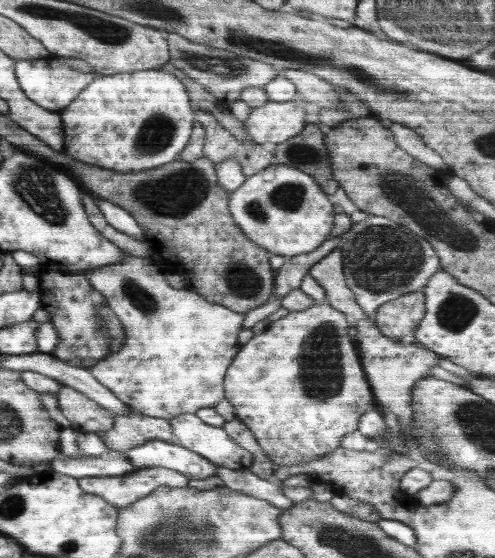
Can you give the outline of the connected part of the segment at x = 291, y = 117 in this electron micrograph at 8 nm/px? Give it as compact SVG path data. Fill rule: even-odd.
M294 101L267 102L252 108L245 131L256 144L280 144L300 134L306 123L306 112Z

